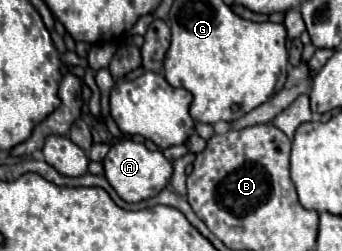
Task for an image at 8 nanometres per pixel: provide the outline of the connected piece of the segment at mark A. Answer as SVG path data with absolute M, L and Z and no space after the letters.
M124 140L110 146L110 152L102 160L102 166L106 180L124 202L140 202L152 198L160 190L164 190L172 178L172 164L164 158L164 154L158 150L152 152L144 144L138 144L134 140Z

